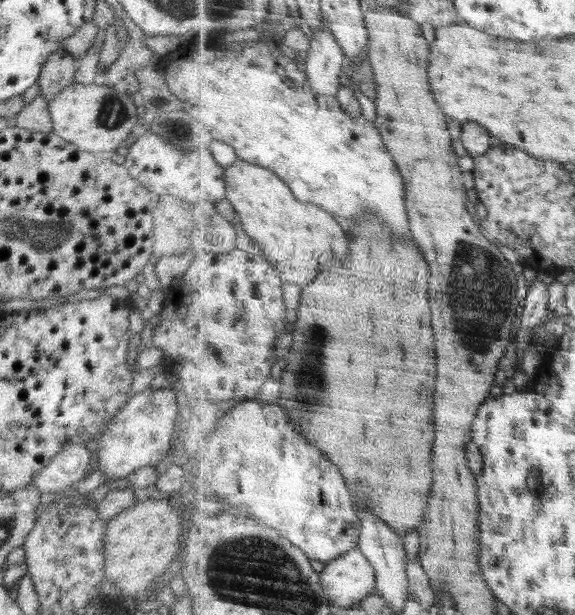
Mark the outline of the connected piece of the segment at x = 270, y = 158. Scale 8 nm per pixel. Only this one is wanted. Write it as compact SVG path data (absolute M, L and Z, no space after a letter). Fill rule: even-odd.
M216 36L212 41L206 41L206 38L181 41L176 50L161 58L158 70L186 113L200 125L208 122L215 139L233 145L242 160L269 167L281 175L299 200L315 203L348 219L372 211L382 217L396 235L412 235L406 207L406 183L381 131L366 117L350 115L337 95L323 96L314 91L305 61L284 55L280 44L265 41L234 43Z

